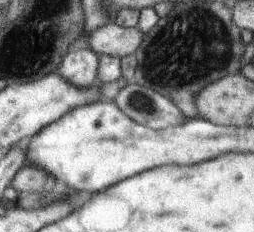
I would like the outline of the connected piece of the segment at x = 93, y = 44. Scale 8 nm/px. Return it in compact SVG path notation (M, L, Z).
M114 24L96 30L86 43L98 56L122 57L134 54L144 37L145 33L138 27Z

